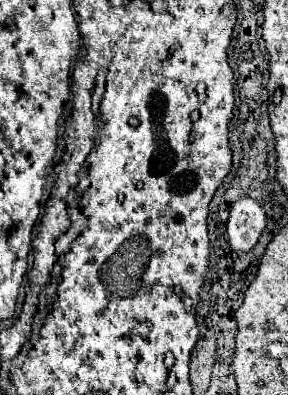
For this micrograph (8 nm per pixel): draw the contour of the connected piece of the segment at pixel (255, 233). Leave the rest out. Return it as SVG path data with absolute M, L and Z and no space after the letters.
M243 197L237 203L233 203L227 223L227 237L233 251L249 253L263 229L265 229L265 211L255 199Z

